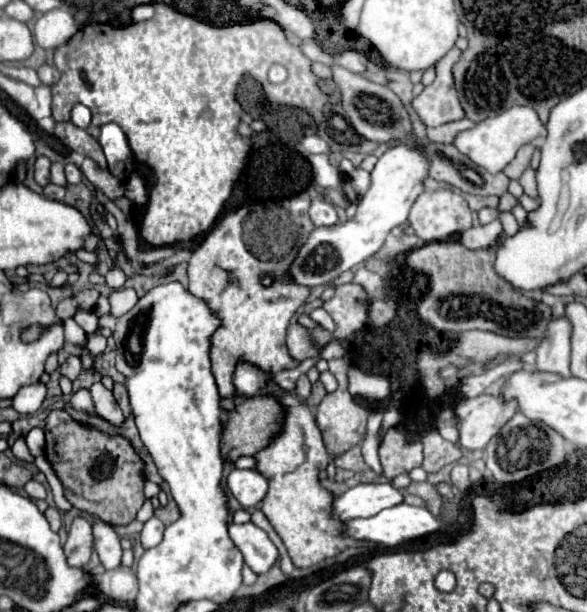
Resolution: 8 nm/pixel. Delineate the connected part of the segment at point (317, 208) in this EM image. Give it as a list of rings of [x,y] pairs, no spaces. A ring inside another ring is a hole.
[[[314,196],[310,200],[310,220],[314,222],[314,226],[330,226],[338,222],[338,214],[332,202],[328,202],[324,196]]]

